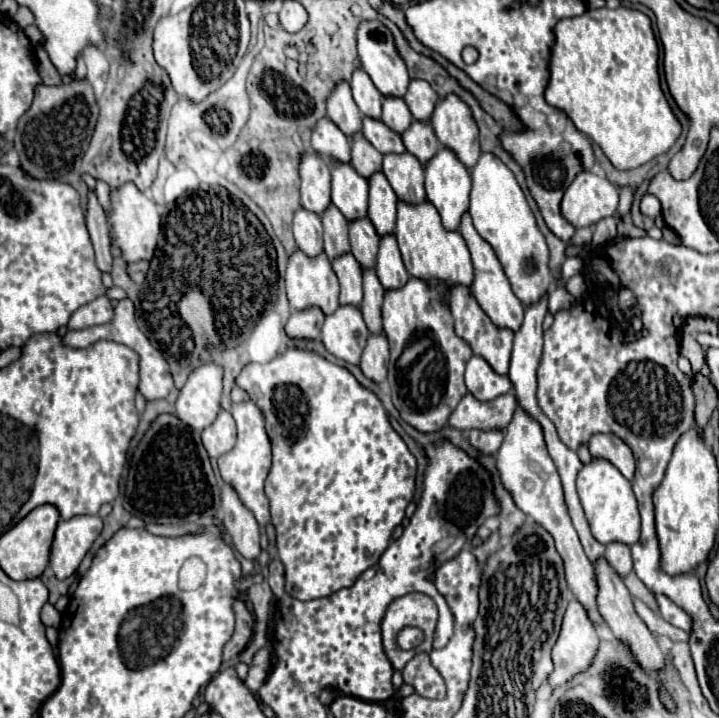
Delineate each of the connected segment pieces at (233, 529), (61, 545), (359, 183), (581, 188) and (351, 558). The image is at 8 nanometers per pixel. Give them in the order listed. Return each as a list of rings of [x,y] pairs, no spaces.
[[[222,485],[222,523],[232,537],[232,545],[246,559],[260,555],[260,529],[254,513],[240,501],[232,485]]]
[[[76,515],[68,521],[58,521],[50,551],[50,569],[58,579],[66,579],[78,569],[100,531],[100,517]]]
[[[332,159],[332,203],[340,207],[342,215],[352,221],[368,211],[368,179],[362,177],[350,163]]]
[[[584,171],[576,175],[562,199],[562,215],[574,227],[588,227],[618,209],[618,191],[606,177]]]
[[[290,347],[288,351],[284,351],[282,355],[274,357],[268,363],[248,363],[240,371],[240,375],[236,379],[236,385],[240,389],[244,389],[248,393],[248,397],[264,411],[268,437],[274,439],[274,445],[272,445],[274,459],[272,459],[272,469],[270,469],[268,479],[266,479],[266,497],[270,499],[272,525],[276,527],[278,555],[280,555],[280,561],[286,567],[286,591],[292,597],[300,599],[300,601],[308,601],[308,599],[326,597],[332,591],[338,591],[338,589],[354,583],[356,577],[366,571],[366,567],[372,567],[378,561],[378,557],[384,553],[384,549],[386,549],[386,545],[390,541],[392,529],[396,525],[400,525],[402,519],[404,519],[404,509],[414,497],[414,479],[416,479],[416,459],[414,459],[414,455],[406,447],[404,439],[392,429],[392,425],[388,421],[388,413],[384,411],[380,399],[370,389],[362,387],[348,369],[326,361],[324,357],[316,355],[314,351]]]

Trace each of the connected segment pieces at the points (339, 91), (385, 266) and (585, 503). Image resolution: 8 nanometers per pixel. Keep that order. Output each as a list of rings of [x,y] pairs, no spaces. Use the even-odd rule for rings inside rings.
[[[348,81],[336,83],[336,87],[330,91],[330,97],[326,101],[326,109],[328,109],[328,117],[346,135],[352,135],[352,131],[360,131],[360,111],[356,111],[356,103],[352,103]]]
[[[394,233],[380,237],[380,247],[376,255],[376,273],[384,289],[400,287],[400,283],[408,281],[408,273],[402,263],[402,255],[400,255]]]
[[[592,459],[580,469],[576,483],[586,519],[596,541],[604,545],[612,541],[620,541],[626,545],[636,543],[636,539],[640,537],[640,515],[630,481],[608,459]]]

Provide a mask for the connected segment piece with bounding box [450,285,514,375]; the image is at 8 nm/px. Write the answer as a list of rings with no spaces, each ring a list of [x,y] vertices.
[[[454,285],[450,289],[450,311],[452,311],[452,317],[454,317],[454,329],[456,333],[466,341],[470,343],[472,351],[480,357],[484,357],[492,369],[500,375],[508,373],[508,365],[510,365],[510,353],[512,353],[512,331],[506,329],[506,327],[496,327],[490,317],[482,311],[482,307],[478,305],[478,301],[474,299],[474,295],[468,291],[468,287],[464,285]]]

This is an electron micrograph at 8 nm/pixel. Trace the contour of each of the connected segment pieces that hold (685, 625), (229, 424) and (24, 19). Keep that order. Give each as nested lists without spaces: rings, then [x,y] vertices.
[[[656,595],[658,599],[658,607],[660,607],[660,615],[672,623],[674,627],[680,627],[684,631],[692,631],[692,619],[688,613],[684,613],[680,607],[676,607],[668,597],[664,595]]]
[[[220,411],[216,421],[202,431],[202,443],[210,457],[220,457],[236,445],[236,423],[228,411]]]
[[[20,7],[20,9],[14,13],[14,17],[12,17],[12,19],[18,23],[18,27],[20,27],[20,29],[26,29],[28,25],[32,25],[32,23],[34,23],[32,13],[30,13],[26,7]]]

